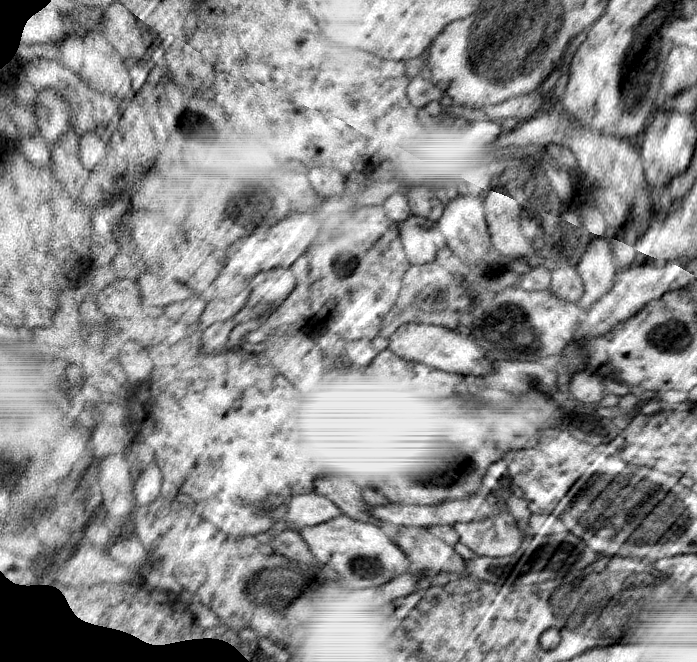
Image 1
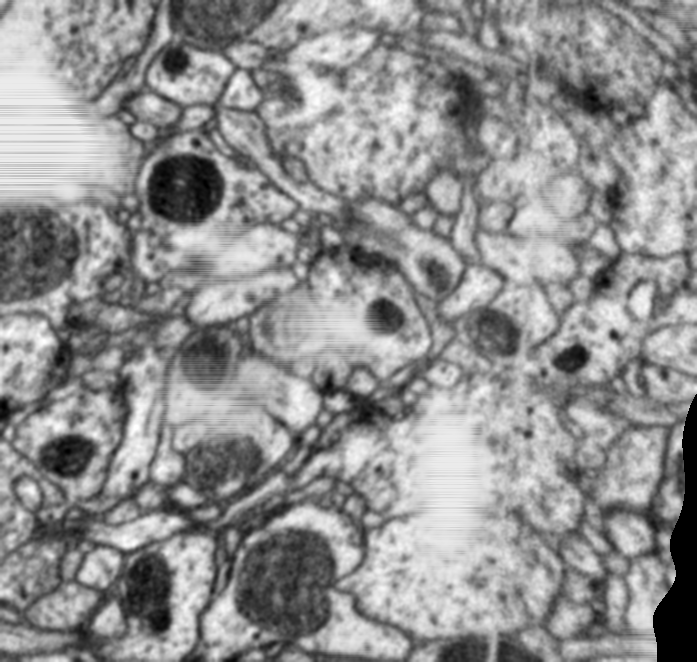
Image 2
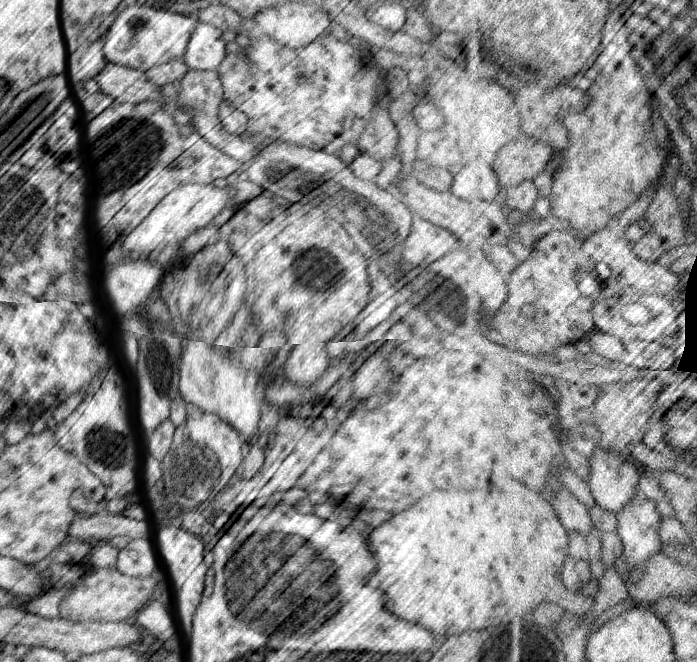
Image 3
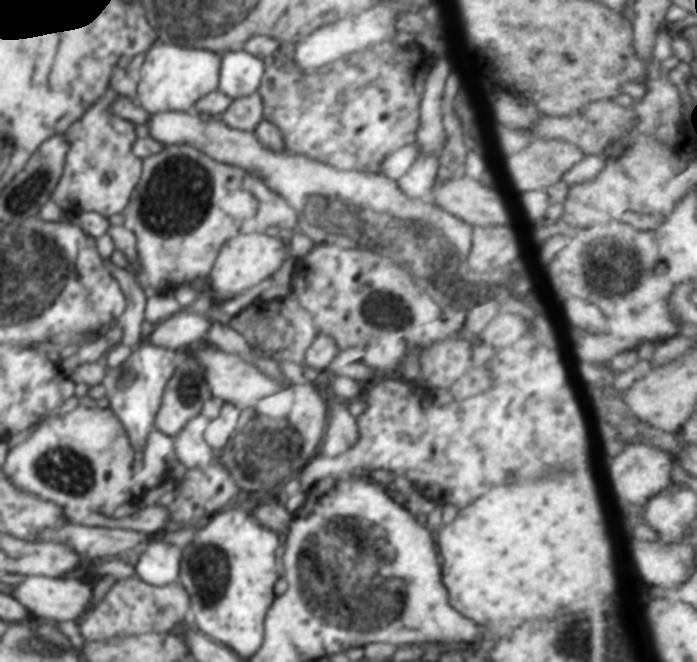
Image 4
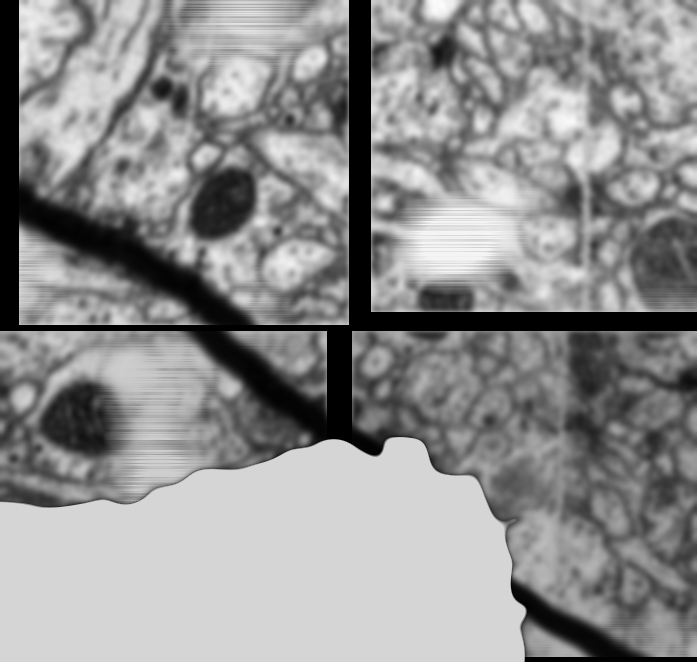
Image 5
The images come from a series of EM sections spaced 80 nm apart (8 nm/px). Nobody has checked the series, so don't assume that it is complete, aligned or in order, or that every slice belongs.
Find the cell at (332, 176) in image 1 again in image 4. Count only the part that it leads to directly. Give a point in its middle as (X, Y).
(506, 330)

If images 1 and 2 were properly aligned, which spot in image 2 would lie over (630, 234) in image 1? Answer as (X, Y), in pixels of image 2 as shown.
(114, 510)

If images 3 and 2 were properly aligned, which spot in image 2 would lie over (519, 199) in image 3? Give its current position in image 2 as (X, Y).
(578, 231)

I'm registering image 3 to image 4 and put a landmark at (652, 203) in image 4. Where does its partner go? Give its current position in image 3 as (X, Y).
(592, 222)

